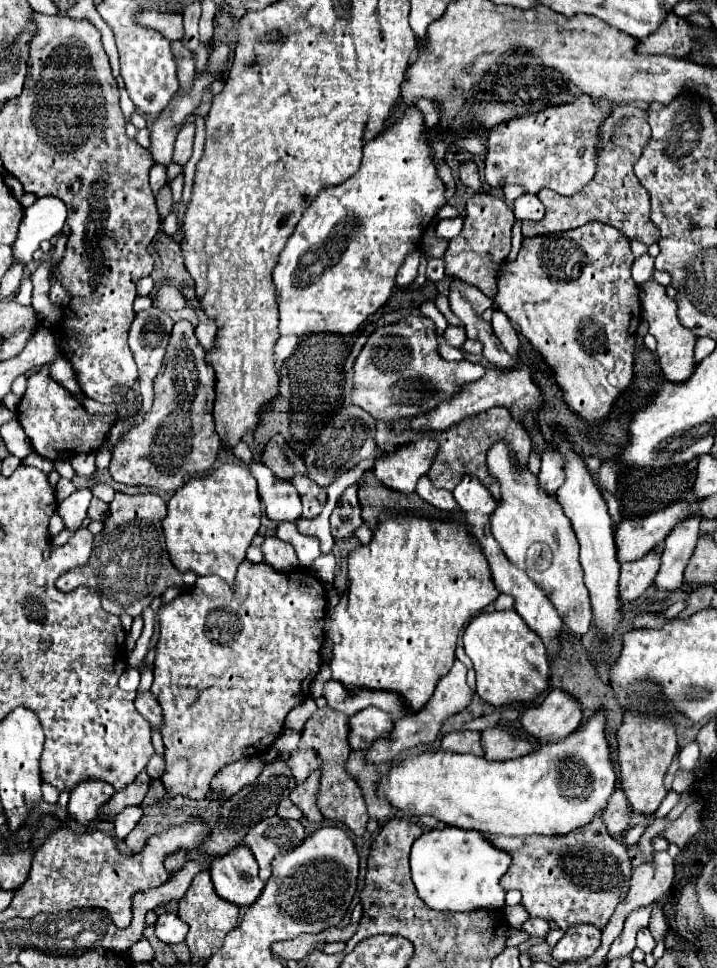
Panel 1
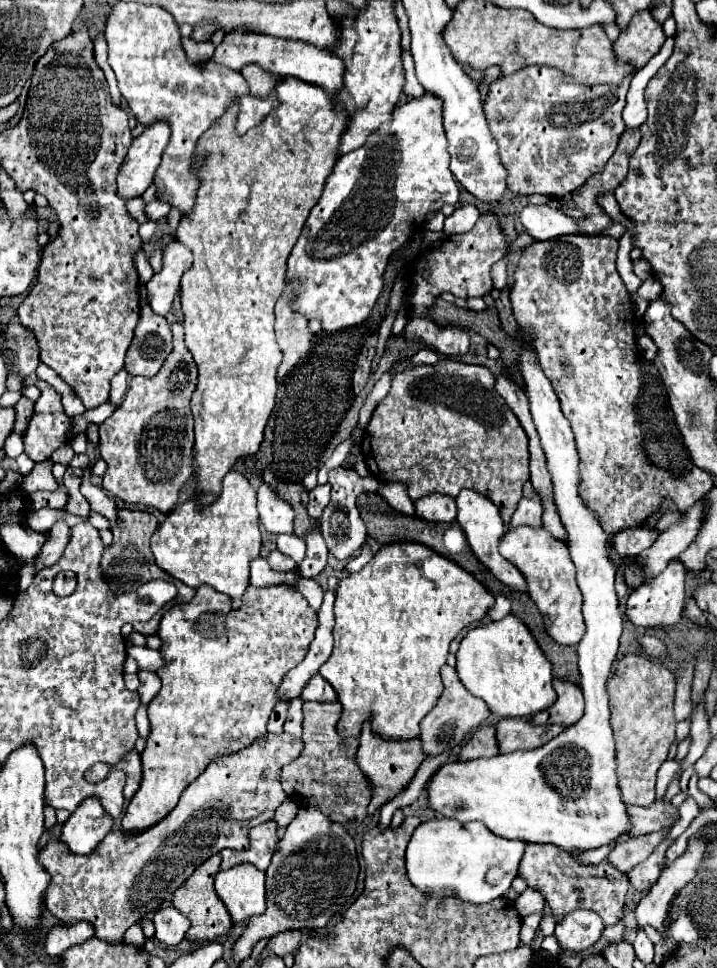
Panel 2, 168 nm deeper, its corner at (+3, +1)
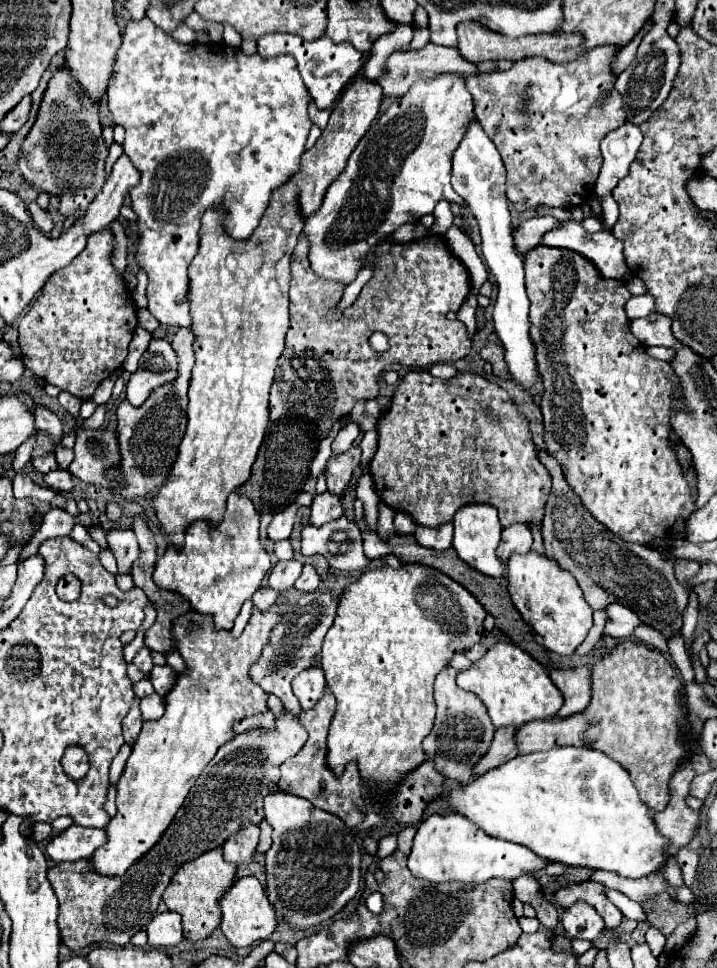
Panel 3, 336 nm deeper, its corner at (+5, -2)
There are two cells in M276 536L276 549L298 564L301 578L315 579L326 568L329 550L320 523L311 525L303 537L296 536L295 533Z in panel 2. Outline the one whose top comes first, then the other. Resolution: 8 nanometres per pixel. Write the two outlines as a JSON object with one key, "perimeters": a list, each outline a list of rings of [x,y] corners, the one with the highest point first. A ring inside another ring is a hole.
{"perimeters":[[[[316,522],[304,532],[303,540],[306,543],[306,556],[298,564],[301,578],[315,579],[327,565],[329,550],[320,530],[320,523]]],[[[282,533],[276,536],[276,549],[280,553],[286,554],[287,557],[291,557],[297,564],[300,564],[306,556],[306,543],[303,538],[296,536],[295,533]]]]}

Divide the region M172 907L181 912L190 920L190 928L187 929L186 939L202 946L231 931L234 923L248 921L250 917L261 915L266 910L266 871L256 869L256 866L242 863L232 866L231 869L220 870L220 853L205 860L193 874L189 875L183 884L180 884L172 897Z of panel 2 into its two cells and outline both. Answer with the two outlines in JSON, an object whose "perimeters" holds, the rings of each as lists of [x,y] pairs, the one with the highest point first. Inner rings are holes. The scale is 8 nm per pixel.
{"perimeters":[[[[220,853],[205,860],[193,874],[189,875],[183,884],[180,884],[172,897],[172,907],[181,912],[190,920],[190,928],[187,929],[186,939],[202,946],[217,938],[224,936],[234,926],[233,919],[223,901],[217,896],[214,889],[215,875],[220,872]]],[[[242,863],[215,875],[214,889],[234,923],[248,921],[266,910],[266,871]]]]}

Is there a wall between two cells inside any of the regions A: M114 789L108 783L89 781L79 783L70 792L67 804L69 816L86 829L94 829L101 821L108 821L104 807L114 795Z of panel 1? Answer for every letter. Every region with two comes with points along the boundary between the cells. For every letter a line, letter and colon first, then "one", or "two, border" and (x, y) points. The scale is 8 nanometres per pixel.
A: one

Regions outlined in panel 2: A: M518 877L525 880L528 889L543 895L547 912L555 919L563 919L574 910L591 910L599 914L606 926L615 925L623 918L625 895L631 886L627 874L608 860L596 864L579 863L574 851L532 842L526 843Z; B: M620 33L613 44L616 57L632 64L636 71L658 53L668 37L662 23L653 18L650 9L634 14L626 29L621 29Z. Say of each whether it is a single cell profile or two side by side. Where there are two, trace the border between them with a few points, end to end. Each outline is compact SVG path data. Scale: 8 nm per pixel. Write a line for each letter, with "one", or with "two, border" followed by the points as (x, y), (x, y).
A: one
B: one

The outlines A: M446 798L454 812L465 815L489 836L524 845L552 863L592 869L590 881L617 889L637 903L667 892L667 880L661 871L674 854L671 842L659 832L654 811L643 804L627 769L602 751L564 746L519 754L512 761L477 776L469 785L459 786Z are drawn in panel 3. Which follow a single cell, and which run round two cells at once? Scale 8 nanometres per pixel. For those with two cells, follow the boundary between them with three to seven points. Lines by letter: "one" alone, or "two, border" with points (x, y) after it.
A: two, border (593, 870), (606, 870), (635, 879), (660, 871)

